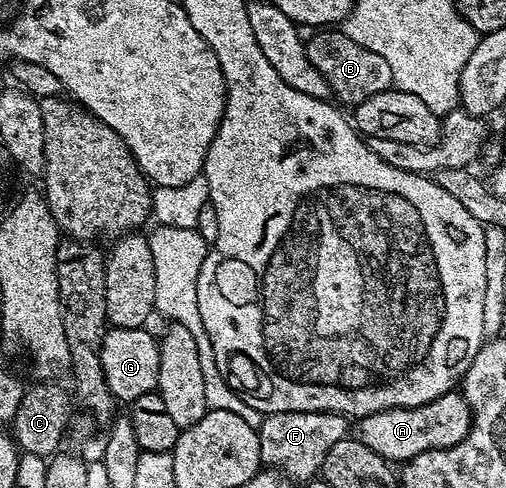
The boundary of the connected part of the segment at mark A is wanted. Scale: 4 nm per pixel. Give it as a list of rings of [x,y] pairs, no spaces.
[[[452,390],[419,407],[397,407],[363,415],[355,422],[358,423],[355,427],[353,424],[352,438],[372,449],[372,453],[380,453],[387,463],[401,465],[425,451],[448,449],[464,441],[470,431],[471,414],[465,397]]]

